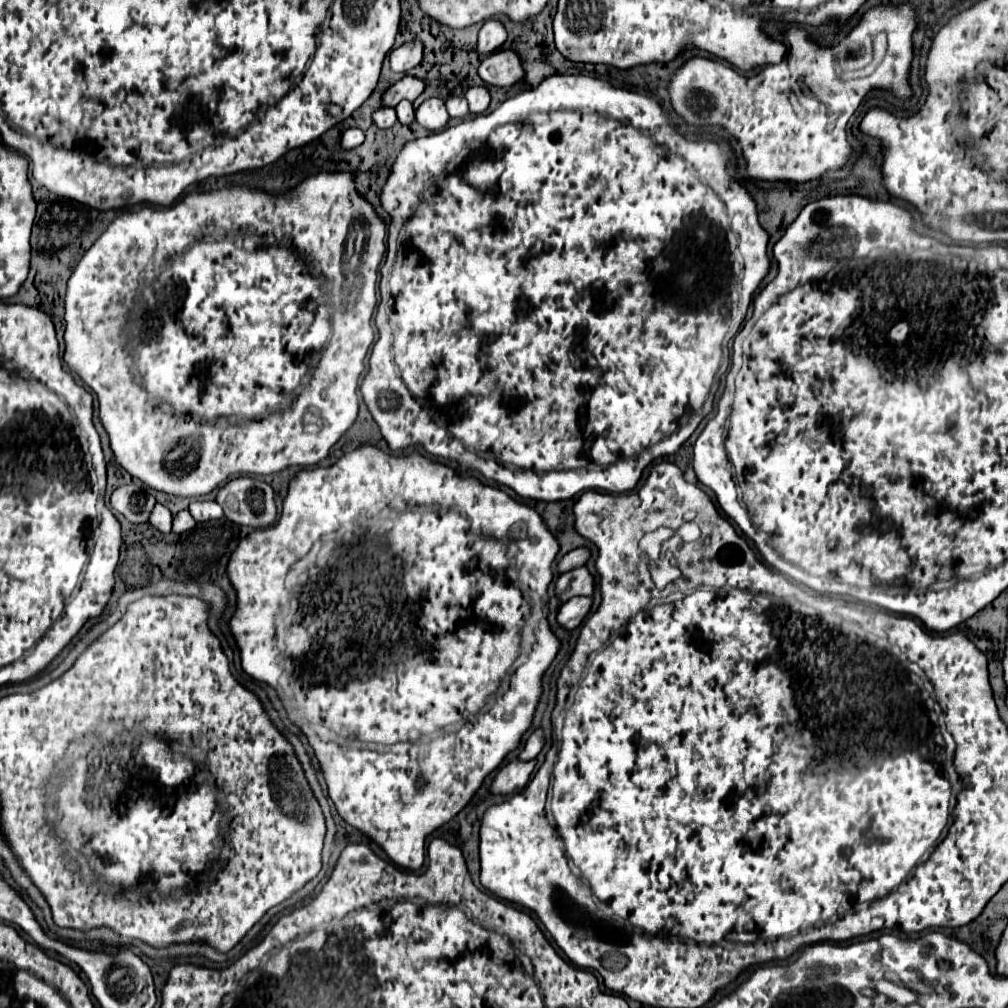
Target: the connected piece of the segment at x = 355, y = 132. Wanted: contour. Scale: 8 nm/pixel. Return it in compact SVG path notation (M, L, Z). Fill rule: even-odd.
M347 129L341 135L341 147L353 149L359 147L365 141L365 133L361 129Z

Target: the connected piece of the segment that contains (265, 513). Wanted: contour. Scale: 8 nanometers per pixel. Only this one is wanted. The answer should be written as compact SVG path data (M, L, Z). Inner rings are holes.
M237 477L229 481L217 495L225 517L237 525L265 529L277 519L273 489L253 477Z

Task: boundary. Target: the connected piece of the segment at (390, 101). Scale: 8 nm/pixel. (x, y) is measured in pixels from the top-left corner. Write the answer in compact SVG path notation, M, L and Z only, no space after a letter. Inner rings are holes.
M403 77L401 81L397 81L395 85L391 85L385 93L383 93L383 105L385 107L397 107L399 101L407 99L407 101L415 101L421 93L423 93L425 85L421 79L417 77Z

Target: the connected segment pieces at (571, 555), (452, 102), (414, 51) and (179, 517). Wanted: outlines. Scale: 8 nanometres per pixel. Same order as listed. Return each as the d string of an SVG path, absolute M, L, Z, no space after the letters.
M583 547L581 549L573 549L573 551L569 551L567 555L561 557L561 561L557 563L557 569L559 569L559 573L565 573L565 571L571 571L575 567L581 567L581 565L585 565L587 557L589 557L587 549L583 549Z
M451 97L451 99L447 99L447 113L451 117L465 117L465 115L469 115L465 97Z
M409 41L403 43L401 47L395 47L389 55L389 63L391 63L391 71L395 73L405 73L411 67L419 65L423 57L423 45L421 41Z
M181 511L175 515L173 519L173 533L183 533L183 531L189 531L195 527L195 519L191 517L189 511Z

